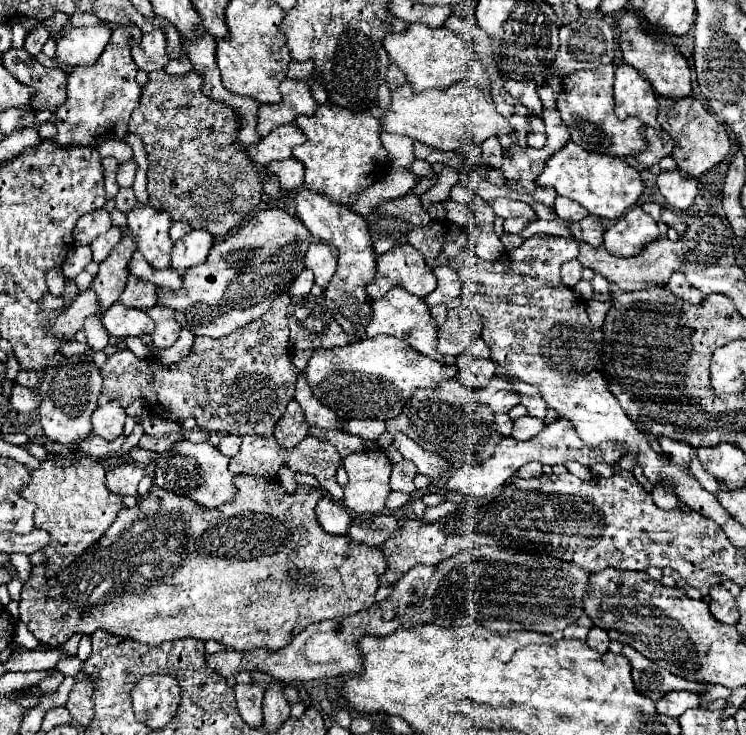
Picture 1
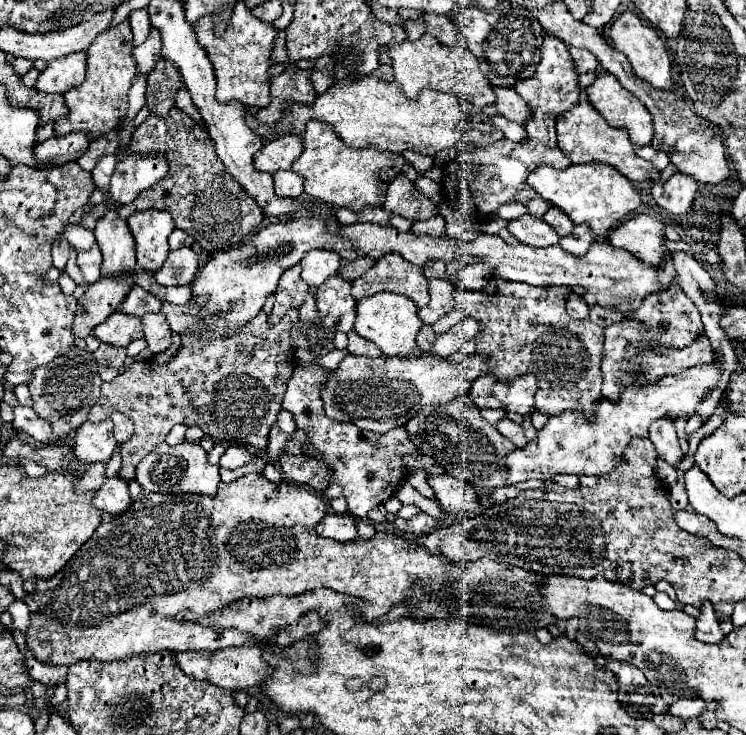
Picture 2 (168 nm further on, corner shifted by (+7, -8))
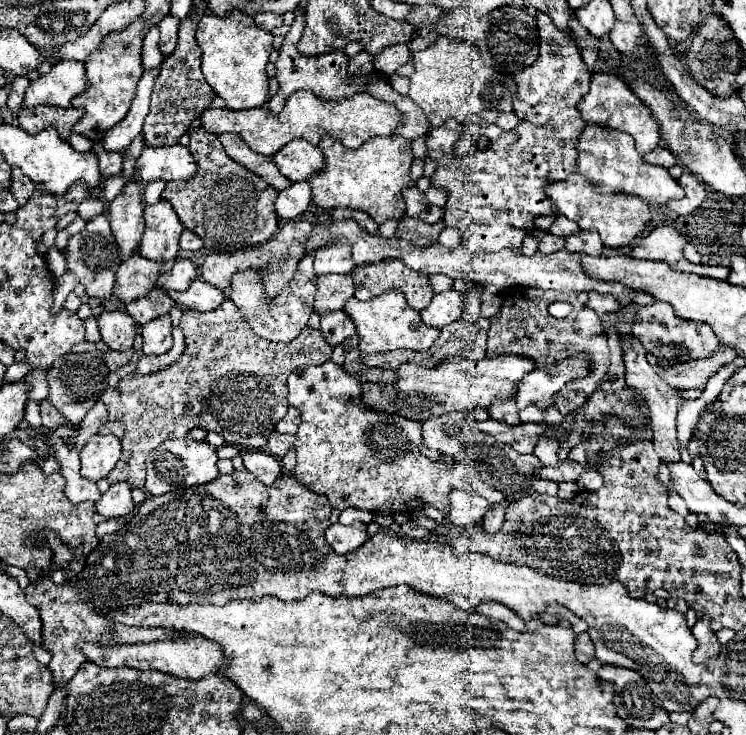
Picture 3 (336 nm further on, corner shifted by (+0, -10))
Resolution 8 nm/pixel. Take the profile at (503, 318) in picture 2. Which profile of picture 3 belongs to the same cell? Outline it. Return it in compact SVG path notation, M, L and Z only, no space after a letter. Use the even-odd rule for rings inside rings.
M530 287L529 294L509 292L509 294L505 294L499 312L491 318L491 328L489 328L489 338L487 338L485 358L495 358L499 354L519 354L519 356L531 358L537 368L547 368L547 370L549 370L549 362L561 362L561 360L565 360L569 356L575 356L575 354L585 354L591 360L589 374L585 378L571 380L553 398L555 408L564 417L569 412L574 412L577 408L580 408L582 406L581 400L583 400L584 404L595 390L601 388L601 384L607 380L607 370L609 370L611 352L609 352L607 336L601 334L601 336L593 336L593 338L581 338L573 330L573 320L575 320L577 312L581 311L584 307L584 304L578 301L577 294L573 292L565 293ZM561 301L574 303L574 306L567 318L557 320L557 318L549 314L548 307L554 302Z

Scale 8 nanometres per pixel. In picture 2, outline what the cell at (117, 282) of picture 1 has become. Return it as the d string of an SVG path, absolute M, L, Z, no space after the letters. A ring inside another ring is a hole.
M116 208L106 210L106 214L96 222L94 236L104 256L102 262L104 276L132 272L136 268L134 238L126 220L118 216Z

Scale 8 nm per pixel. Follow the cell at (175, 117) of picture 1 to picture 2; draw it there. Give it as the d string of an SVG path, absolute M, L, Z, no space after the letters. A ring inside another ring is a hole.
M172 108L168 118L156 118L150 114L146 122L134 130L130 152L158 152L164 154L170 164L168 176L164 180L138 194L134 200L136 210L168 210L172 214L174 226L188 232L204 250L212 252L232 248L260 228L264 220L262 208L242 190L242 186L218 160L210 134L190 120L182 110Z

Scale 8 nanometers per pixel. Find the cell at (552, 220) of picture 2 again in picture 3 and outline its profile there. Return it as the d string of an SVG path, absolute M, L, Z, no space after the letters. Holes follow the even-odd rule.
M557 216L555 222L553 222L553 226L549 228L549 232L555 234L555 236L567 238L567 236L571 236L571 234L577 234L579 228L577 228L577 224L573 224L573 220L567 220L565 216Z

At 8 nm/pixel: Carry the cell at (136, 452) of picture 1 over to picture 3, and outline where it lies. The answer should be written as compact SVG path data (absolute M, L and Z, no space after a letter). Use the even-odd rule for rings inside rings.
M235 304L211 312L185 310L179 326L187 346L177 362L155 374L127 374L115 388L101 394L109 420L125 422L123 452L107 476L109 484L127 482L131 488L143 488L145 456L165 440L183 438L191 428L217 432L227 444L243 450L265 450L269 434L289 408L289 374L301 366L323 364L333 352L321 330L311 326L305 326L291 342L263 340L237 312Z

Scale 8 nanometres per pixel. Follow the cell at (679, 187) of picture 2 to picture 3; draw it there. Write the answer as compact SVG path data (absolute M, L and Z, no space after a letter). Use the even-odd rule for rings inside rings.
M685 172L681 178L679 178L679 184L683 186L685 190L685 198L681 200L669 200L667 206L677 212L677 214L691 214L695 208L701 206L701 202L705 200L707 196L707 188L703 182L699 182L699 178L695 174L689 174Z

